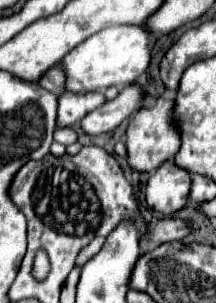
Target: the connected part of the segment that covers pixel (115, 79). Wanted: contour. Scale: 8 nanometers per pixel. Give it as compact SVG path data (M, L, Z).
M111 26L81 42L63 60L65 92L103 92L109 86L129 86L151 62L151 36L145 26Z

